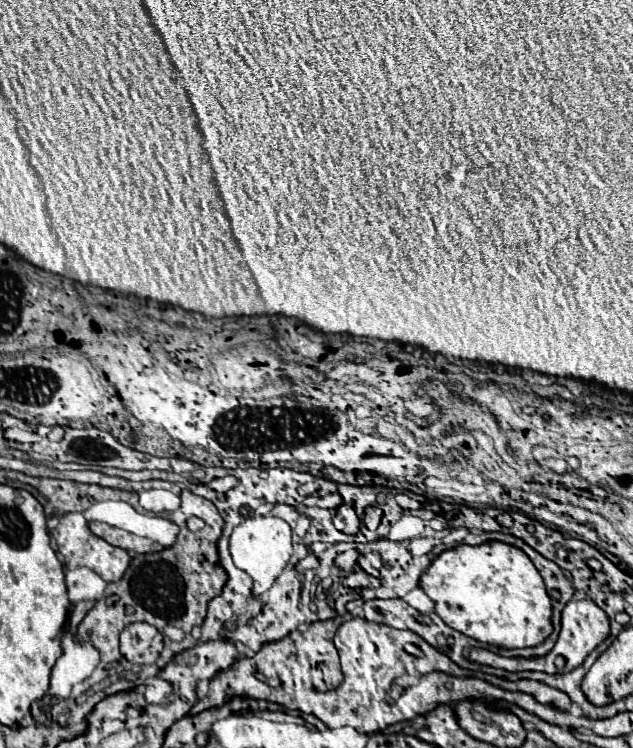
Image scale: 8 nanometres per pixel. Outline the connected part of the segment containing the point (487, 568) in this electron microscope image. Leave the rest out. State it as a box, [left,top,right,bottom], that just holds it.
[421,543,551,649]

